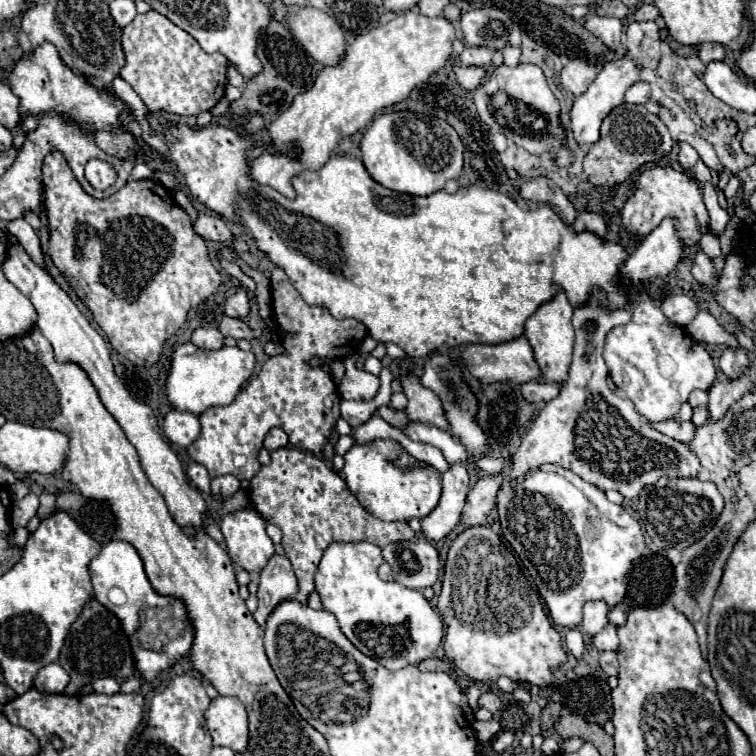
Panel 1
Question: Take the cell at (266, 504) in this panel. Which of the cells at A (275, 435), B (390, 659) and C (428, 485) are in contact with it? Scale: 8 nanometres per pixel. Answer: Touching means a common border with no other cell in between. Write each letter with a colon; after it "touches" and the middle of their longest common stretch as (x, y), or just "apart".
A: touches (280, 448)
B: touches (339, 542)
C: touches (364, 506)

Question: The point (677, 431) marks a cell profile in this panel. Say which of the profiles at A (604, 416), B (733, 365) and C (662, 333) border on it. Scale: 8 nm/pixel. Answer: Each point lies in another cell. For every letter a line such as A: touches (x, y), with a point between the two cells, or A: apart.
A: touches (666, 435)
B: apart
C: touches (664, 420)

